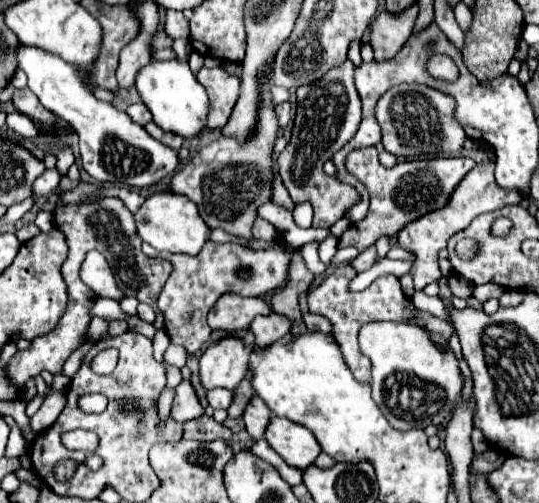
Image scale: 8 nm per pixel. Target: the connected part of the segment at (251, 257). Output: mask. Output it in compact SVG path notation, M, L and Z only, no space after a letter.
M206 242L204 250L196 256L188 254L160 254L148 244L142 244L142 252L150 258L166 258L174 264L174 270L158 296L158 308L164 314L164 326L172 344L184 346L190 354L200 350L210 336L206 324L208 310L226 292L236 292L240 296L264 296L280 284L286 282L290 254L280 248L268 250L248 250L240 244L218 244Z

